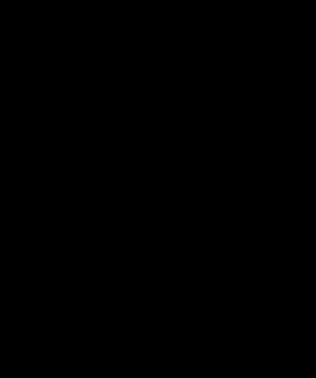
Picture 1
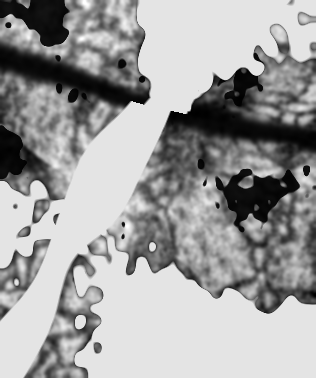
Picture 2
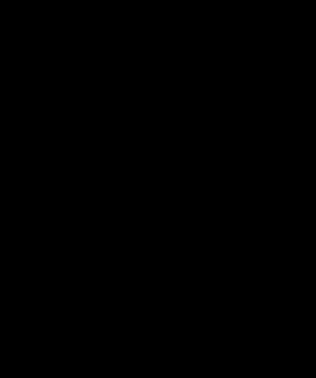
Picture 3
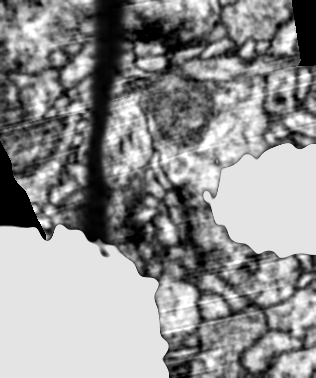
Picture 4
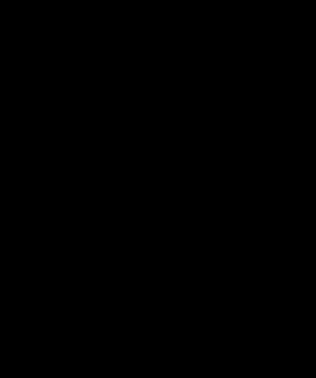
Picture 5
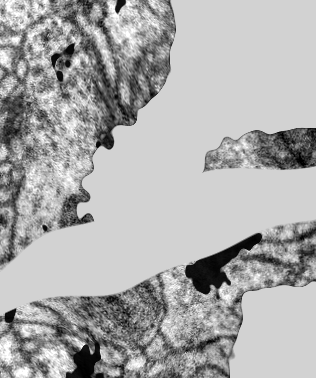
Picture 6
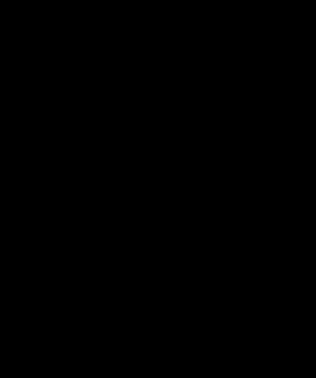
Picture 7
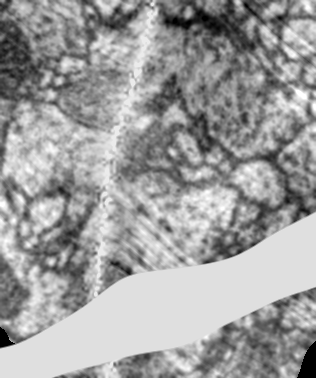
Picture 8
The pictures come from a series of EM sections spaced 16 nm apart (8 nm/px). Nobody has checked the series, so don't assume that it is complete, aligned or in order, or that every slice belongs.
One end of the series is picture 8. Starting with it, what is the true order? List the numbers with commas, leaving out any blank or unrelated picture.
8, 2, 6, 4

